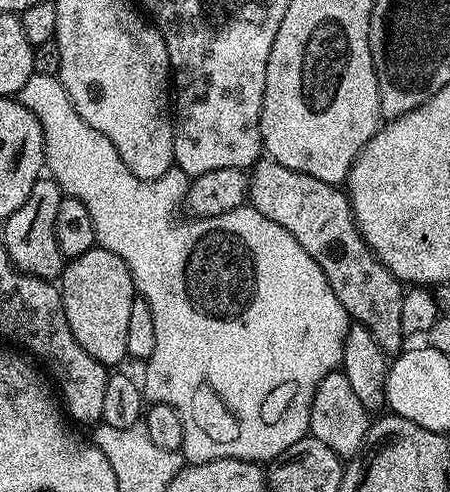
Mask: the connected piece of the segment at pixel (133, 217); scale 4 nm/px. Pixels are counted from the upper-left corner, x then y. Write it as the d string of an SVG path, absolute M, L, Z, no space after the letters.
M34 74L28 79L28 83L24 83L24 87L20 87L20 91L16 94L17 101L24 107L28 107L28 111L32 111L32 115L38 117L38 122L42 128L44 135L44 147L46 148L45 168L48 170L49 176L54 178L54 182L61 187L63 194L73 195L76 199L80 199L84 203L84 207L88 207L88 215L92 215L92 227L94 228L95 238L100 242L101 248L112 251L116 255L120 255L120 259L124 259L124 263L128 267L128 271L134 280L135 290L145 299L148 307L152 311L152 319L156 322L156 351L152 351L149 361L145 362L146 381L144 380L144 397L147 402L156 405L170 405L178 411L180 419L184 423L184 443L180 450L182 456L191 465L199 465L200 463L208 463L212 459L240 459L241 461L256 461L259 463L270 463L282 456L288 451L288 447L292 447L292 443L296 443L300 439L304 439L310 431L310 412L312 411L312 399L316 395L316 387L320 387L320 383L328 376L329 373L335 372L342 364L342 356L344 355L345 336L352 324L352 318L346 312L345 307L340 303L340 299L336 299L336 291L332 291L332 287L328 283L328 279L324 275L324 271L320 271L320 267L314 261L312 255L308 255L308 251L304 251L304 247L300 243L296 243L296 239L288 231L284 231L284 227L280 227L280 223L272 223L272 219L268 219L264 215L260 215L260 211L256 211L252 207L243 207L236 211L228 211L224 215L216 215L215 217L194 217L190 221L174 222L174 185L185 186L188 178L186 172L177 167L169 169L161 179L155 182L145 181L136 175L132 175L132 171L128 171L128 167L124 167L124 159L120 159L120 155L116 151L114 144L110 142L104 135L100 135L100 131L96 131L96 127L88 127L88 123L84 123L84 119L80 119L80 115L76 111L76 107L72 107L72 103L68 99L68 95L64 91L61 81L52 75Z

